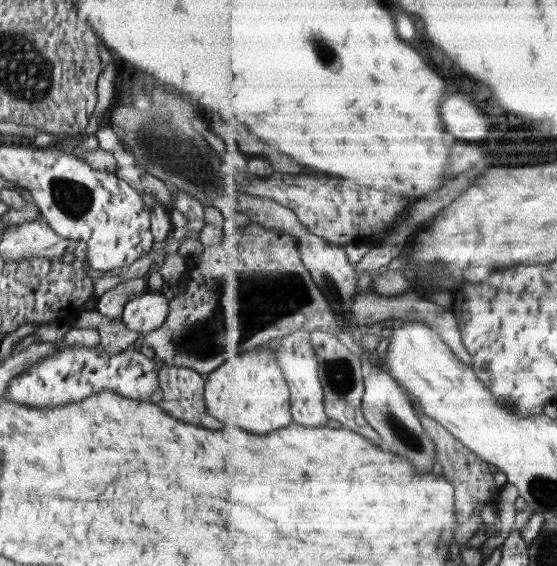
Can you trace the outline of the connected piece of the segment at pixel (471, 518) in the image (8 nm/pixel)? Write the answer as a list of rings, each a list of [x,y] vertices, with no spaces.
[[[414,397],[417,411],[420,413],[426,428],[436,439],[439,446],[440,462],[444,466],[444,475],[457,487],[457,510],[459,515],[458,537],[456,540],[465,548],[466,542],[478,536],[478,532],[484,528],[484,504],[490,505],[498,502],[502,488],[496,484],[494,472],[490,472],[490,464],[483,456],[480,456],[475,450],[472,450],[462,439],[458,438],[447,426],[444,426],[439,420],[432,418],[427,411],[423,409],[423,404]]]

